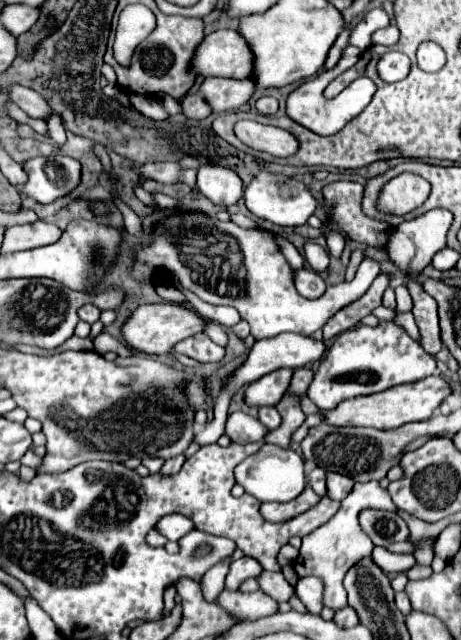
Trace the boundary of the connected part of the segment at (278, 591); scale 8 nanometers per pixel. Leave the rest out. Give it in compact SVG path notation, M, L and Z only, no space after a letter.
M264 570L256 580L260 584L260 590L264 590L264 594L268 594L270 598L274 598L278 602L286 602L294 592L294 588L286 582L282 572L266 572Z

